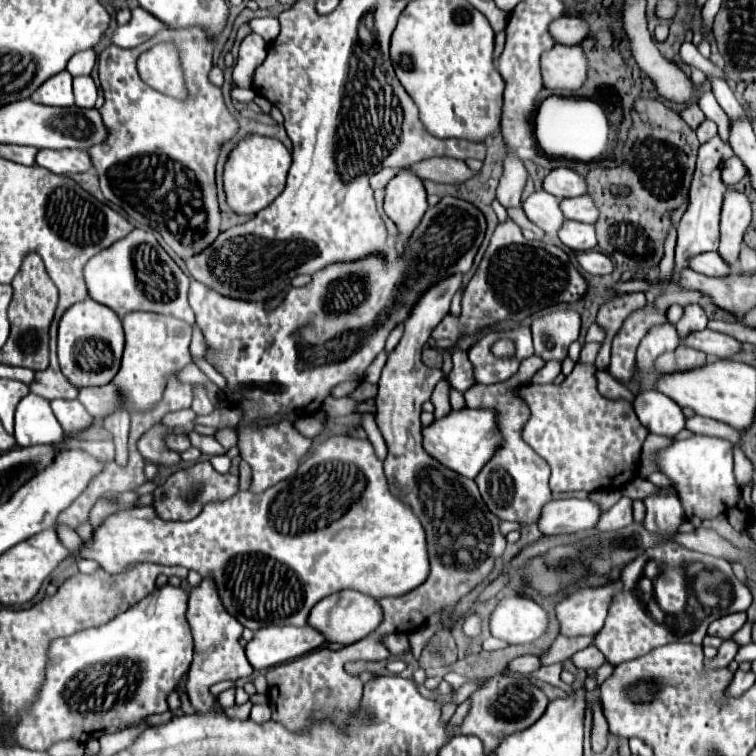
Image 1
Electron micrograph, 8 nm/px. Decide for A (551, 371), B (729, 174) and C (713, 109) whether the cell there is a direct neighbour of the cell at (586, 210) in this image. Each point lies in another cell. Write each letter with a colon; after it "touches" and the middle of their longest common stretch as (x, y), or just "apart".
A: apart
B: apart
C: apart

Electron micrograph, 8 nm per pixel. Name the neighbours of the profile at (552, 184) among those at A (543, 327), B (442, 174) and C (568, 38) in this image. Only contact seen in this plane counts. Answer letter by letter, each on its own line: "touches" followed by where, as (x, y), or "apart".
A: apart
B: apart
C: apart

